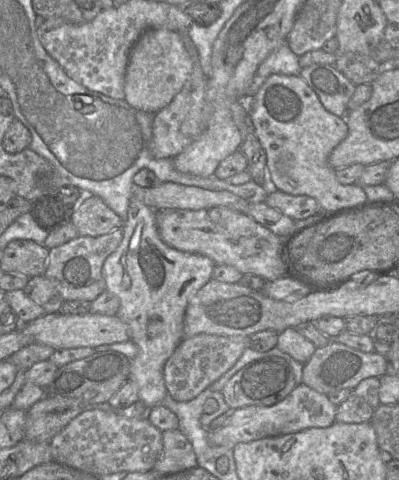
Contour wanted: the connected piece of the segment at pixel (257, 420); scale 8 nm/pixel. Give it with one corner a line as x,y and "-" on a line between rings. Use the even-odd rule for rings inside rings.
301,383
282,401
272,406
247,406
231,410
227,423
218,431
209,432
208,442
211,446
233,448
238,443
296,433
309,428
324,428
335,422
337,406
326,394

